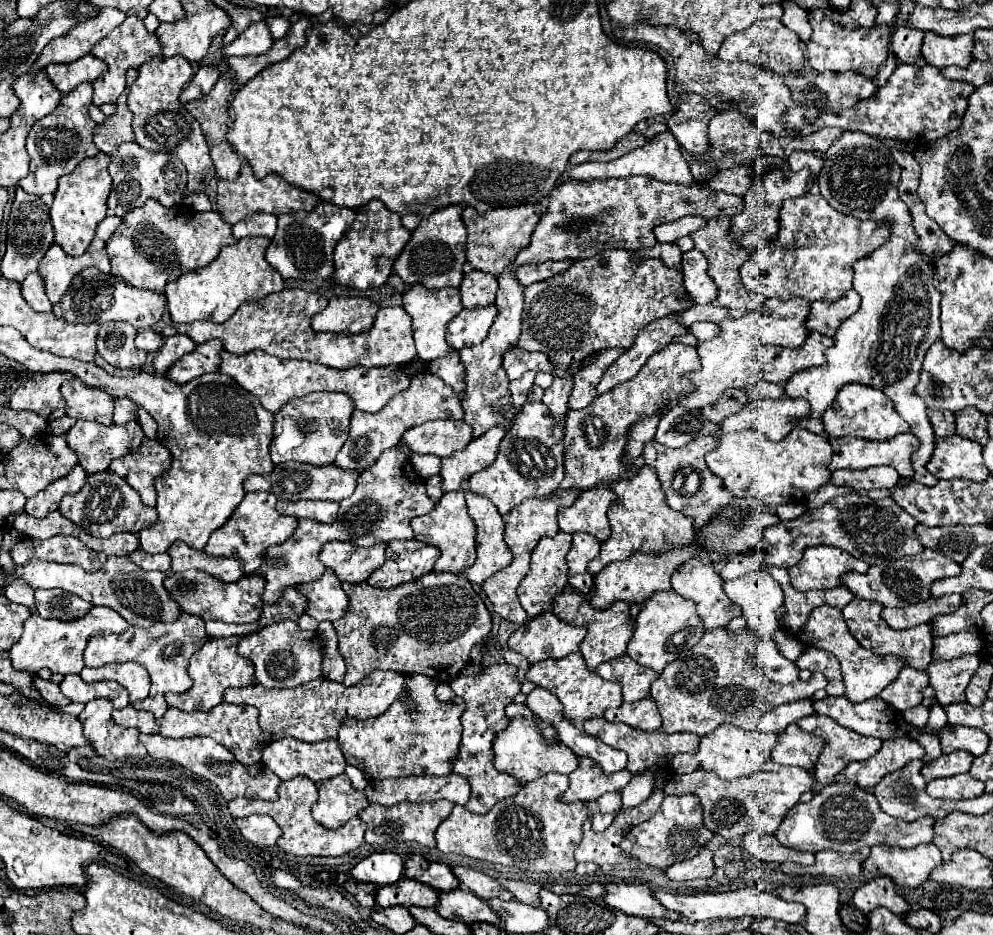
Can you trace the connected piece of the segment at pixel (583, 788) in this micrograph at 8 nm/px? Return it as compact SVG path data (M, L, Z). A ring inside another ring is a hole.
M577 757L577 763L577 769L569 775L569 789L561 795L563 803L595 801L607 791L621 791L633 777L627 769L607 775L601 765L589 757Z

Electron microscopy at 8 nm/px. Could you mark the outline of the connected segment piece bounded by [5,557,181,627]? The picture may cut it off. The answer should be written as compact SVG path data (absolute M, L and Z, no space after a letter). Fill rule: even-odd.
M107 557L105 565L97 573L87 573L77 565L59 565L45 559L31 559L25 565L17 565L15 571L5 573L5 577L5 585L11 585L15 579L23 579L31 589L65 589L93 605L101 603L115 609L127 623L137 627L149 627L153 621L173 621L181 615L177 603L169 601L169 595L165 593L165 573L145 571L129 557Z

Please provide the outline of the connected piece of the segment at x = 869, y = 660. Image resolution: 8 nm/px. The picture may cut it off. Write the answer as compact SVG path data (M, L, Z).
M817 607L805 629L799 633L797 637L801 643L815 643L819 649L825 649L829 653L833 653L839 663L841 663L841 671L843 671L843 683L845 683L845 697L853 703L861 703L865 699L871 699L875 695L881 693L883 687L887 687L899 673L899 669L903 667L901 661L897 661L897 657L889 655L889 657L877 657L875 653L869 653L865 647L861 647L857 643L857 639L849 633L849 627L845 625L845 619L841 617L839 609L833 607Z

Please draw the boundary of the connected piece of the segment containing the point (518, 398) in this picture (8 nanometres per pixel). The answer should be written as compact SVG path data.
M527 371L517 381L511 381L511 397L513 397L513 405L515 409L519 411L523 407L523 403L527 401L527 395L529 395L529 389L534 383L536 372Z

